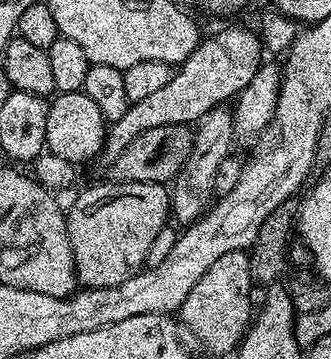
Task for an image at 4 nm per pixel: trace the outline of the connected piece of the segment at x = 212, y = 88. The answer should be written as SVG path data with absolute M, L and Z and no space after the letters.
M229 26L226 30L219 31L214 38L206 37L197 45L195 52L191 52L191 56L187 56L187 60L174 69L173 79L165 87L156 90L152 96L147 96L144 100L130 102L127 112L123 112L123 117L111 123L105 136L104 157L112 160L119 156L119 152L123 152L123 148L127 148L127 144L131 144L135 136L147 132L147 128L196 124L207 111L236 99L237 93L247 88L247 84L251 84L251 80L255 77L255 72L259 72L263 64L261 54L263 55L261 39L256 29L250 27L248 30L245 26Z

